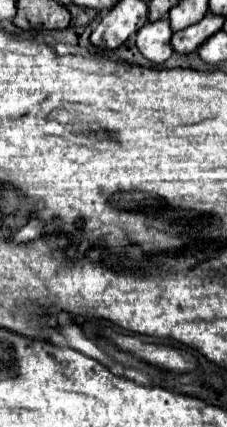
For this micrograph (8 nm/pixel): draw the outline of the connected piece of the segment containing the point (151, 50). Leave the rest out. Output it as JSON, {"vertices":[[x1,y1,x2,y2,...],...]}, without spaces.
{"vertices":[[160,18,156,22,146,22,138,30,136,46,144,54,144,58,148,58,154,64,162,64,174,54,174,50,170,46,170,38,172,38,170,20]]}

